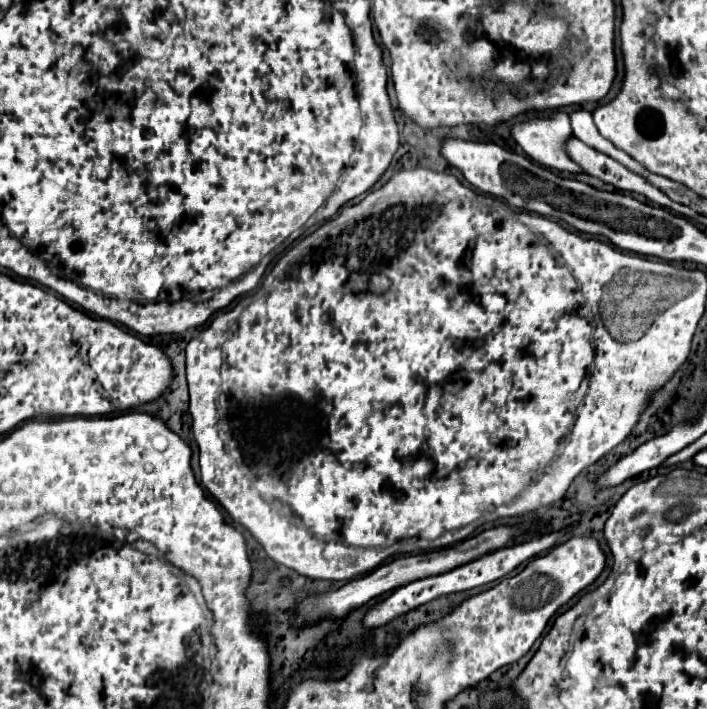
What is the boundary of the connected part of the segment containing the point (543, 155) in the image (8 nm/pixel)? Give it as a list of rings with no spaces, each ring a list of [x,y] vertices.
[[[563,110],[551,112],[551,116],[523,120],[511,126],[511,136],[535,162],[567,172],[581,172],[581,168],[571,162],[565,154],[565,140],[571,138],[569,116]]]

